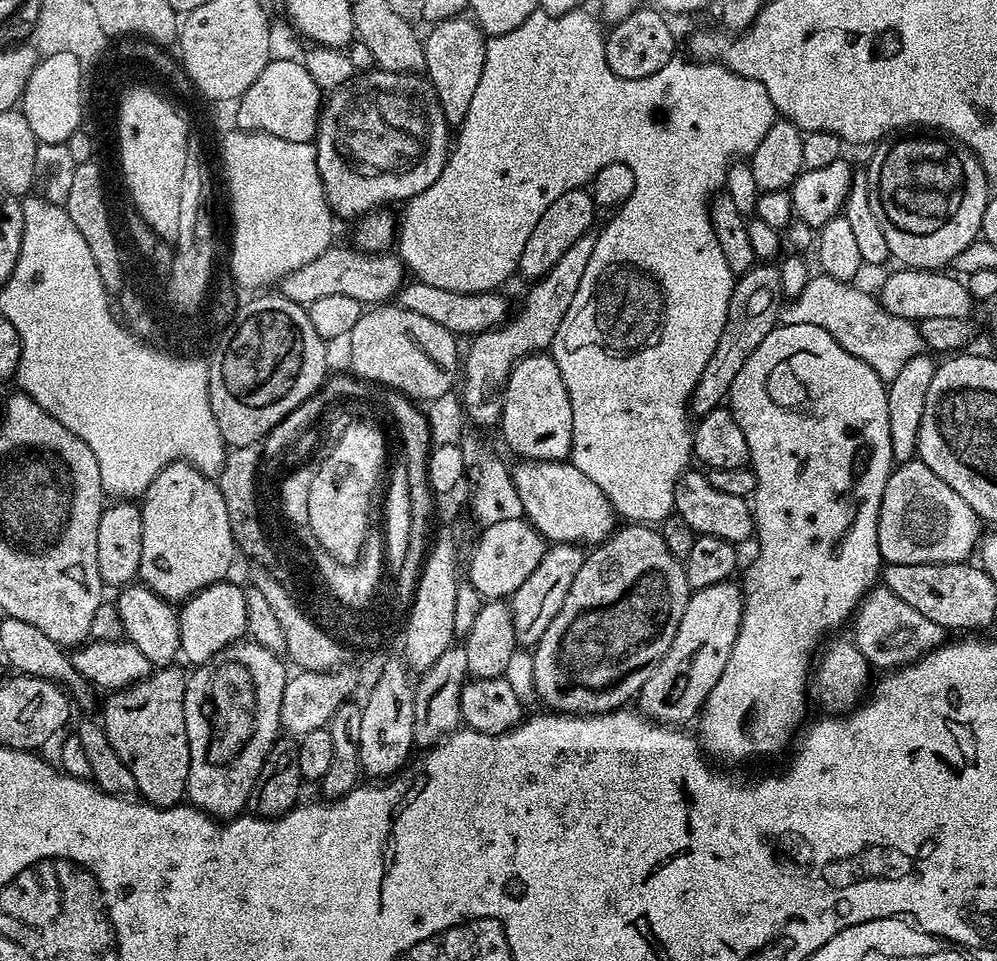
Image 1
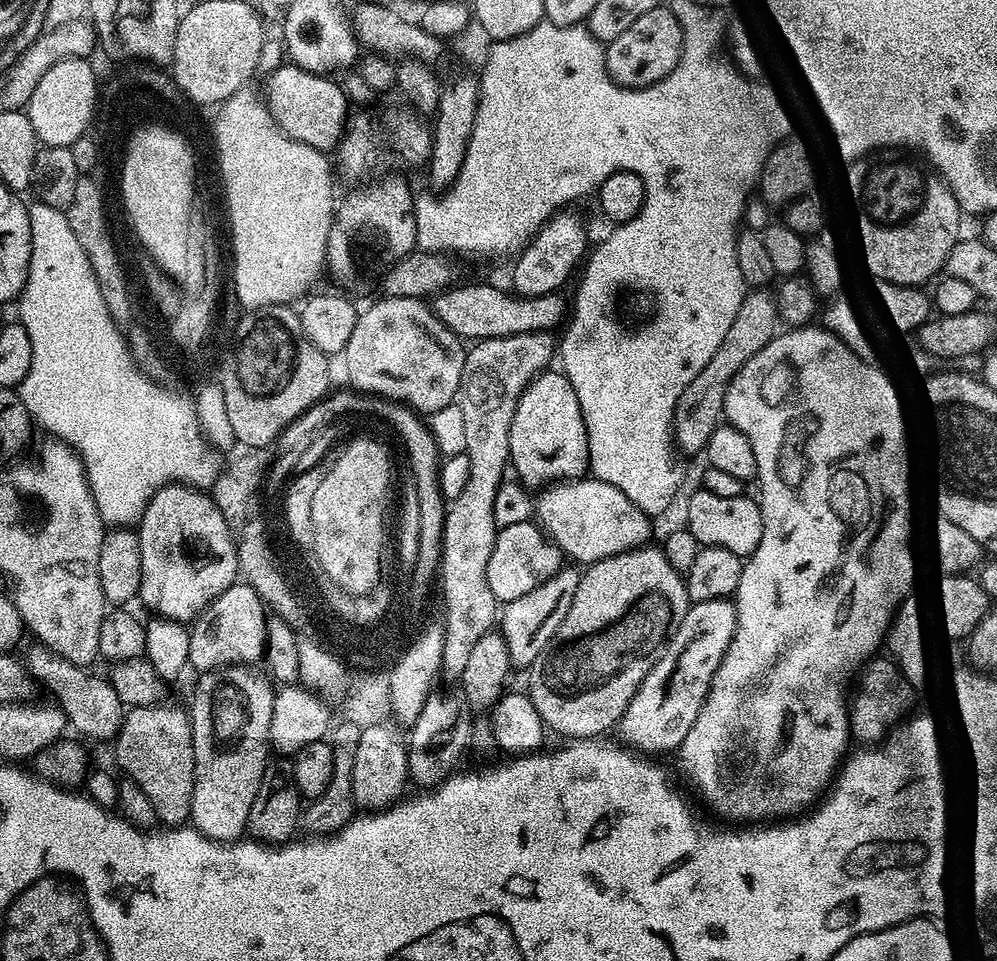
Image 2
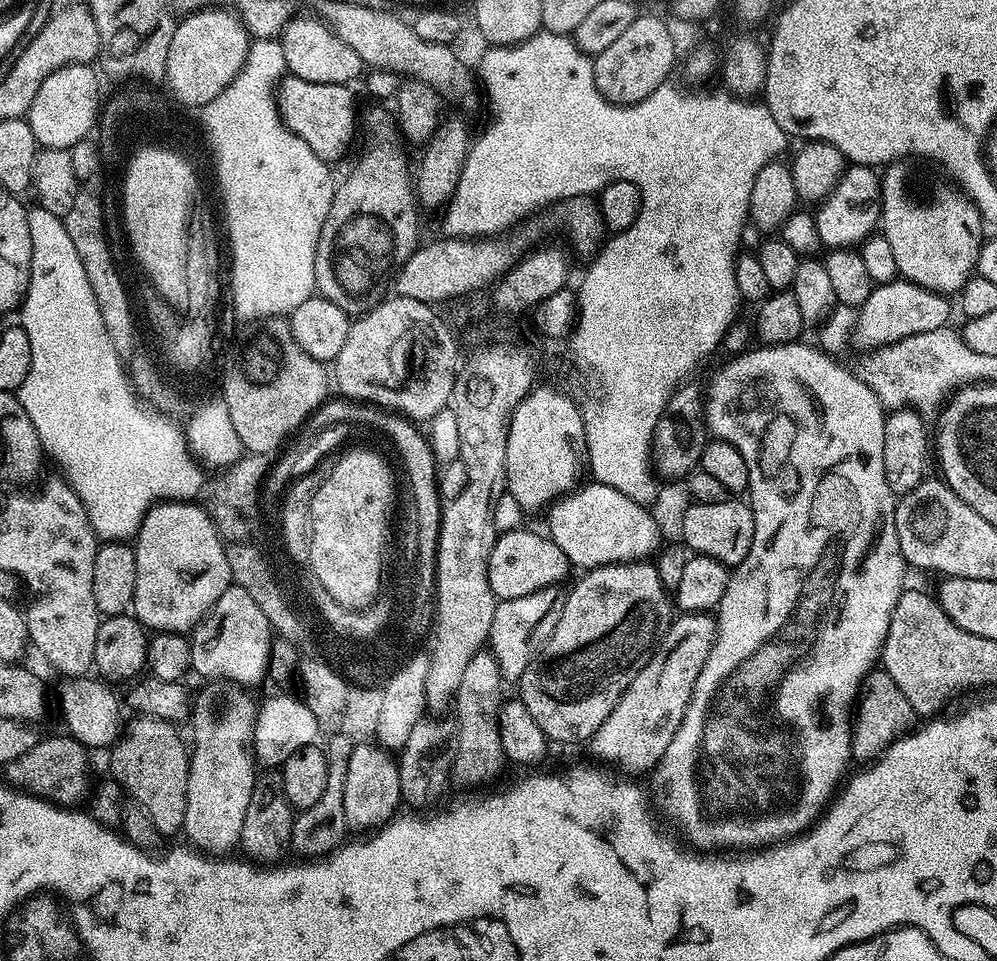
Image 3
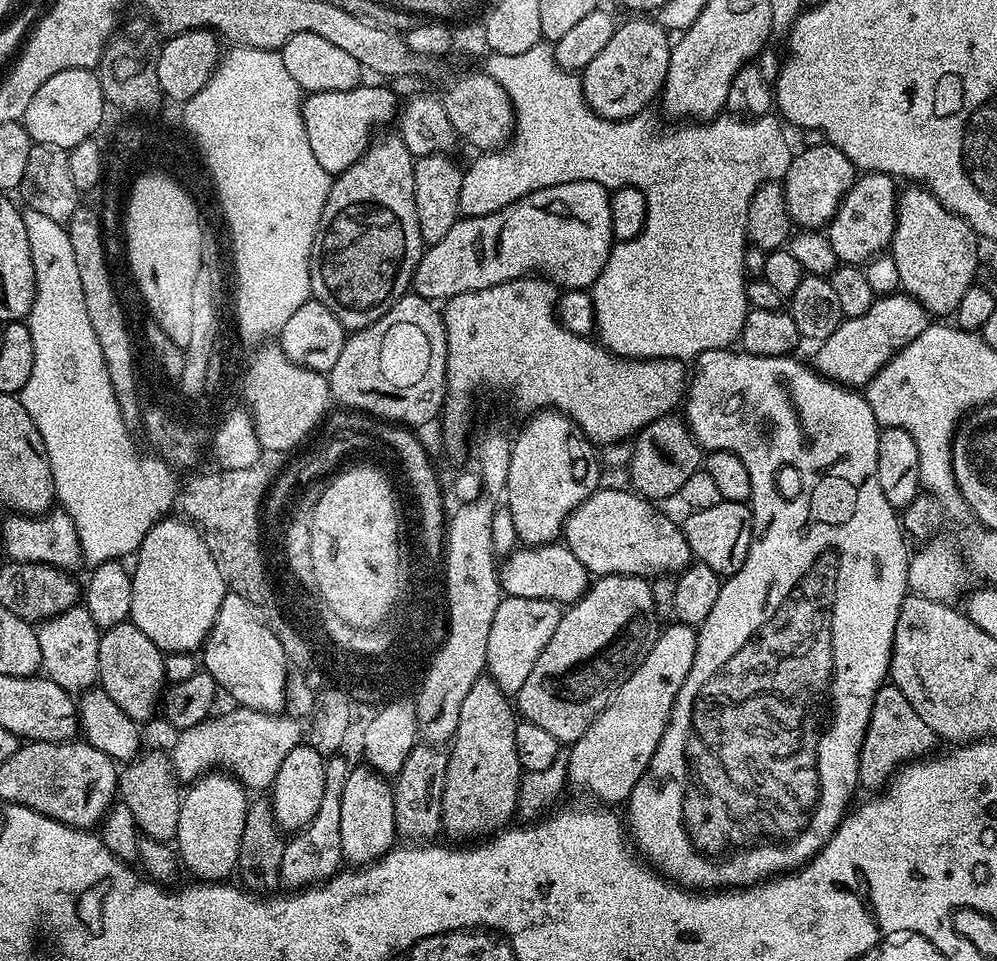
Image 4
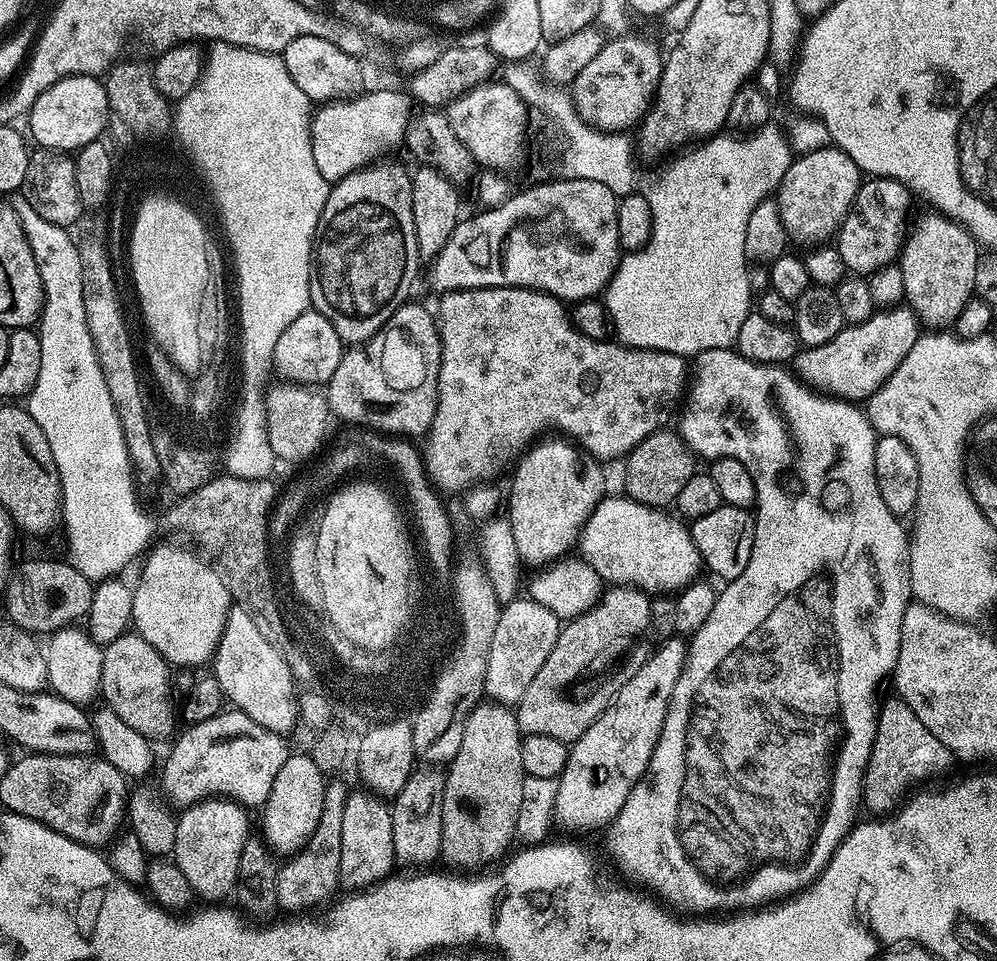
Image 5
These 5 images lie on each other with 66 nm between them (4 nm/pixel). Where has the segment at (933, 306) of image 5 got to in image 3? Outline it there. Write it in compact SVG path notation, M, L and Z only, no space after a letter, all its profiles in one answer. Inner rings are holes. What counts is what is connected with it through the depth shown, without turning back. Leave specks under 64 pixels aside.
M893 162L883 169L879 231L886 242L890 242L903 279L931 292L959 293L980 263L981 214L976 205L955 187L940 188L935 192L926 181L919 180L902 165Z

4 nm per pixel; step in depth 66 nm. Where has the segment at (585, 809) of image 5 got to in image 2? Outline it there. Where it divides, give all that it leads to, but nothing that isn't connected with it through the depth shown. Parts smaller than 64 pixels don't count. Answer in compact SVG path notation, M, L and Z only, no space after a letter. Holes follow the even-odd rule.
M729 599L695 602L691 607L681 620L679 617L675 621L662 651L653 659L652 667L629 696L628 703L618 719L621 736L619 739L637 753L656 754L652 752L664 752L667 748L679 749L688 725L695 722L696 711L704 703L704 695L708 693L710 681L713 679L711 676L715 674L716 668L718 672L721 667L724 654L734 635L734 606Z

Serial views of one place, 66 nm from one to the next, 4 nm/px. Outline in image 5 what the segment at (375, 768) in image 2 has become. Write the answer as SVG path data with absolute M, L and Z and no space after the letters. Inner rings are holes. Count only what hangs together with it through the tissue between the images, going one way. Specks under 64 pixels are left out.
M349 791L346 810L342 813L340 882L345 889L348 887L347 891L352 894L381 883L393 871L396 864L391 807L372 792L359 791Z

